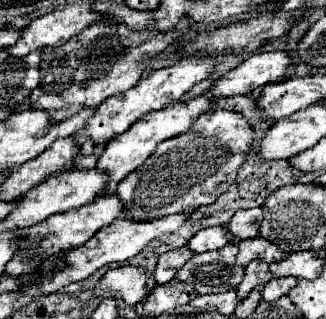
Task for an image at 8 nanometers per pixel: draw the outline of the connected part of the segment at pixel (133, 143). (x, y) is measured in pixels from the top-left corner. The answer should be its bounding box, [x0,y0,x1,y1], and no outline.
[98,96,214,194]

